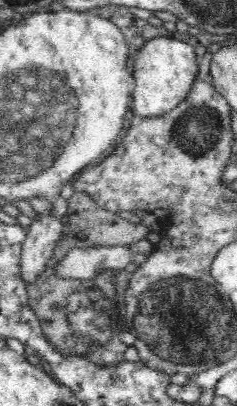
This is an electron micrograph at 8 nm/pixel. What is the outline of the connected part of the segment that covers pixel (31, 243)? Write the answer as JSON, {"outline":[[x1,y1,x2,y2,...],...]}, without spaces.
{"outline":[[57,196,53,201,51,215,38,215,27,229,27,237,22,248,22,279,26,287,33,285,45,266,51,261,57,243,62,239,63,217,67,216,68,199]]}

